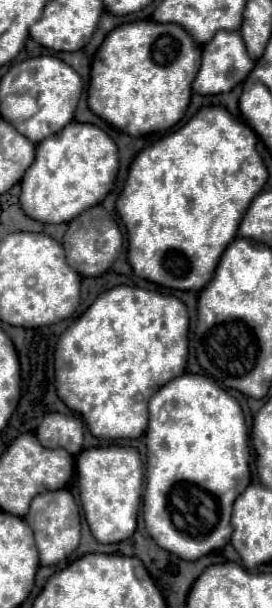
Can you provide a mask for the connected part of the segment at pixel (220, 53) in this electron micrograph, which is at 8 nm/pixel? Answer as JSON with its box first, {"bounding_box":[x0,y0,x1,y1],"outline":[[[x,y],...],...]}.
{"bounding_box":[193,31,256,95],"outline":[[[219,31],[207,45],[203,45],[203,61],[201,69],[193,81],[193,91],[199,95],[219,95],[229,93],[235,85],[239,85],[249,71],[254,68],[256,61],[249,59],[247,45],[241,43],[239,31]]]}

